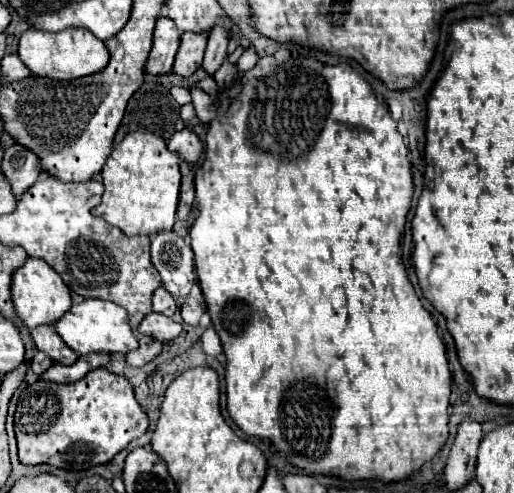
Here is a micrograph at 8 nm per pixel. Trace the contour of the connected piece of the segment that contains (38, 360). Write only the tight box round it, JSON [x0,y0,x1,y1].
[30,351,52,377]

